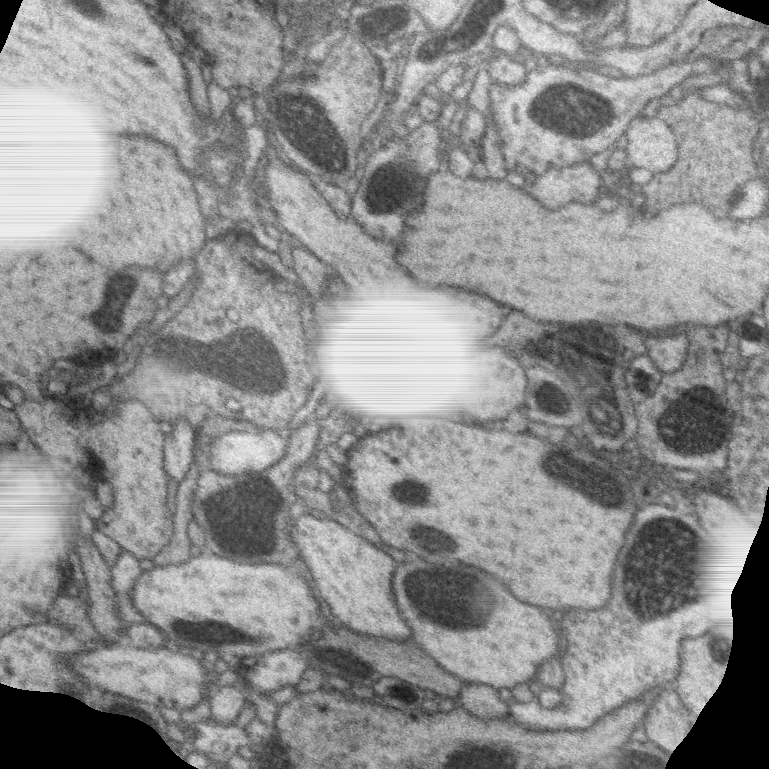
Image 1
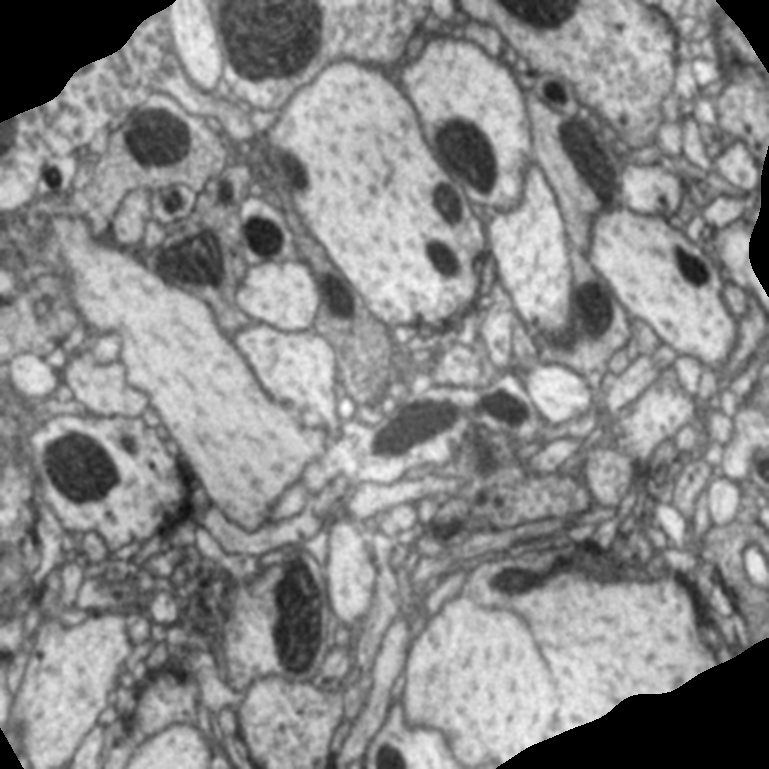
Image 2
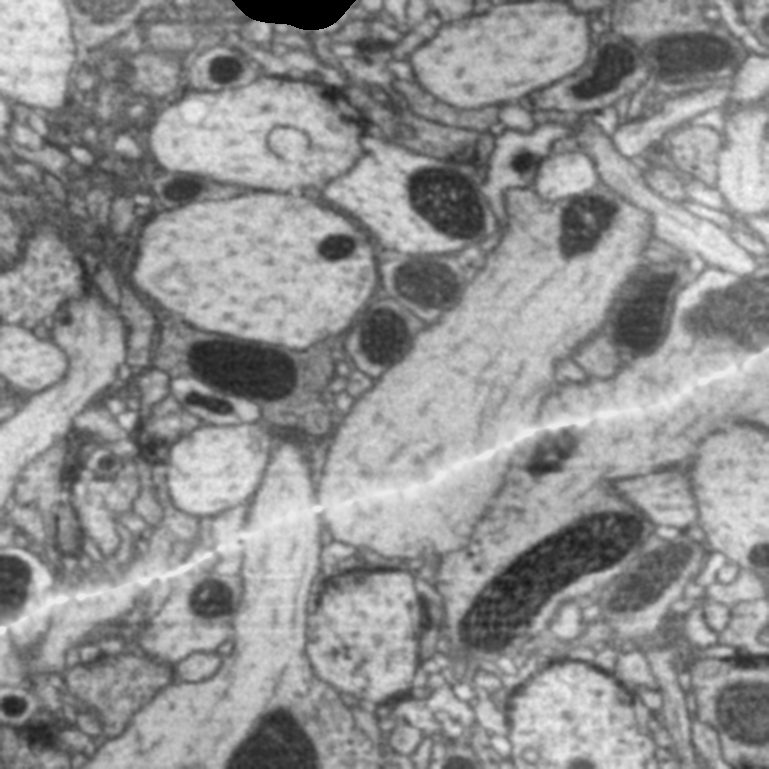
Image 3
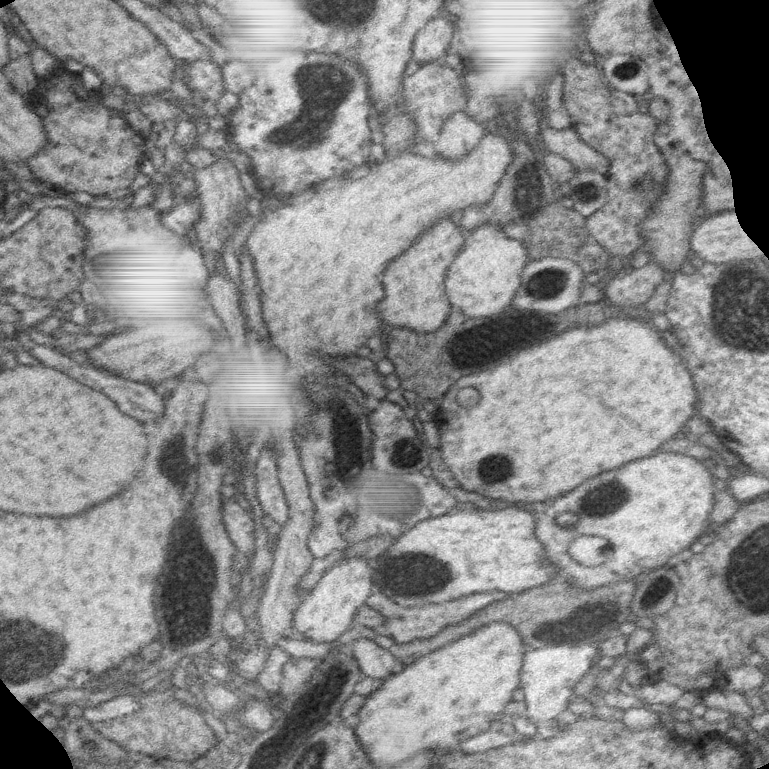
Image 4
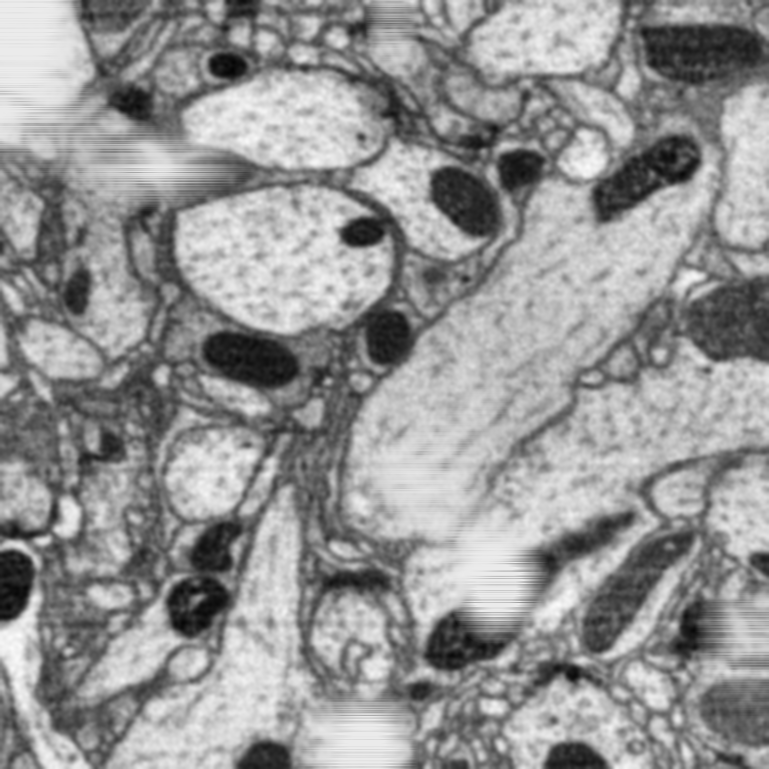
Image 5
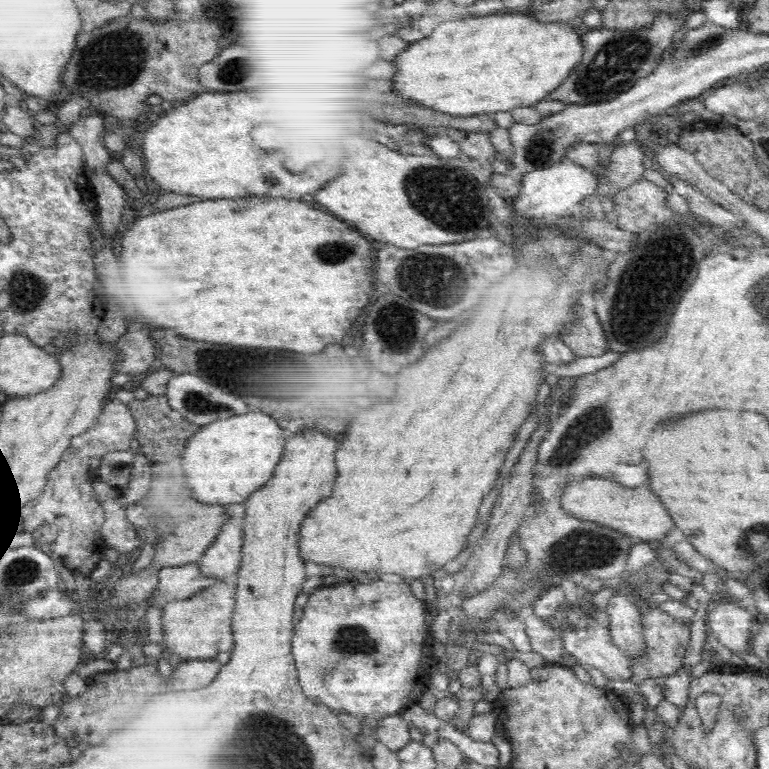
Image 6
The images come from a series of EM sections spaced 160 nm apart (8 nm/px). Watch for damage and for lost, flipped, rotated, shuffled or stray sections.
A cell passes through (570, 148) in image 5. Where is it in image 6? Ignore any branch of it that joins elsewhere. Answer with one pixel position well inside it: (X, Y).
(554, 191)

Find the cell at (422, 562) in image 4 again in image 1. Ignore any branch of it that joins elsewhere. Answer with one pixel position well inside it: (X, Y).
(353, 575)

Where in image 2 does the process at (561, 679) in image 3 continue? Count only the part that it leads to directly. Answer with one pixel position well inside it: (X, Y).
(170, 701)

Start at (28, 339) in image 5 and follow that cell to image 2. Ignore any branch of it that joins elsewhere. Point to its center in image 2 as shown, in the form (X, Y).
(196, 45)

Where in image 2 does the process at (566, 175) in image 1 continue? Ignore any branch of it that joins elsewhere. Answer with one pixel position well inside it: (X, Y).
(103, 390)

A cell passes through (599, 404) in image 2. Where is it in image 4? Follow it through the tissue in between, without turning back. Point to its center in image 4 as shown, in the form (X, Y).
(373, 659)

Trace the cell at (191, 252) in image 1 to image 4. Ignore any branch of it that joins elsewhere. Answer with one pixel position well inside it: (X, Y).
(51, 446)

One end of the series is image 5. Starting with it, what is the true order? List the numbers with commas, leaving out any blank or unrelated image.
5, 3, 6, 4, 2, 1

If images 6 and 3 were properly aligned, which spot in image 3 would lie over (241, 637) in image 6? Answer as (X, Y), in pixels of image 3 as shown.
(250, 634)

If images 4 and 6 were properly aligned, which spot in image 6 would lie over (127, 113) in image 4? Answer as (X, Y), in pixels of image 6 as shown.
(506, 738)

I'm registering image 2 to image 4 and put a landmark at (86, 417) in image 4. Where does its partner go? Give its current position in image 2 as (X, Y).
(442, 679)

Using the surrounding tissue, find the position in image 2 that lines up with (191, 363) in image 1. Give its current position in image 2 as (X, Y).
(524, 485)

